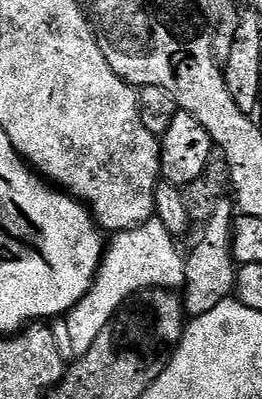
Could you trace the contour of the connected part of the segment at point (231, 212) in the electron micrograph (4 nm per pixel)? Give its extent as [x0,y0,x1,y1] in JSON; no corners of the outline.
[183,199,238,318]

